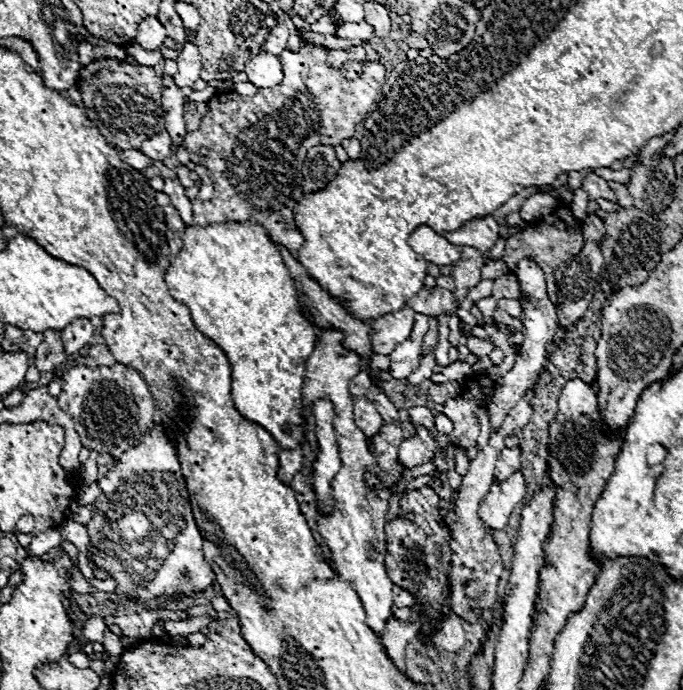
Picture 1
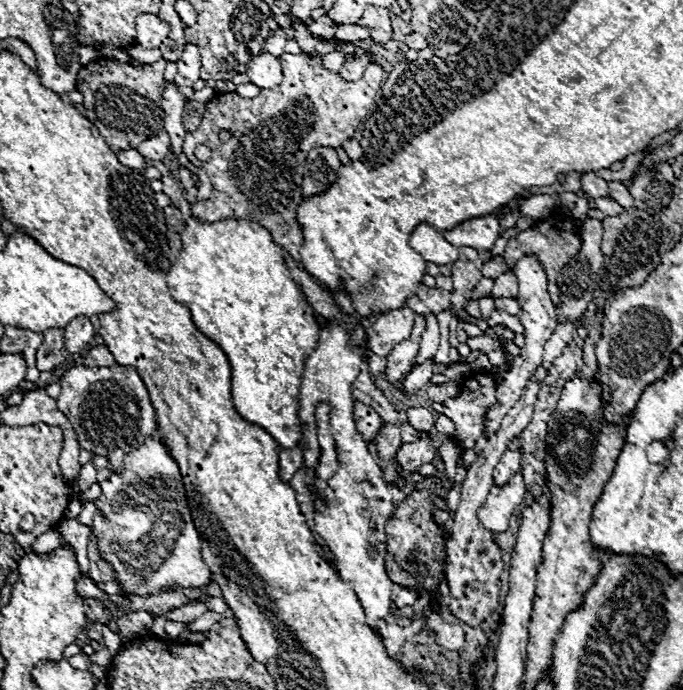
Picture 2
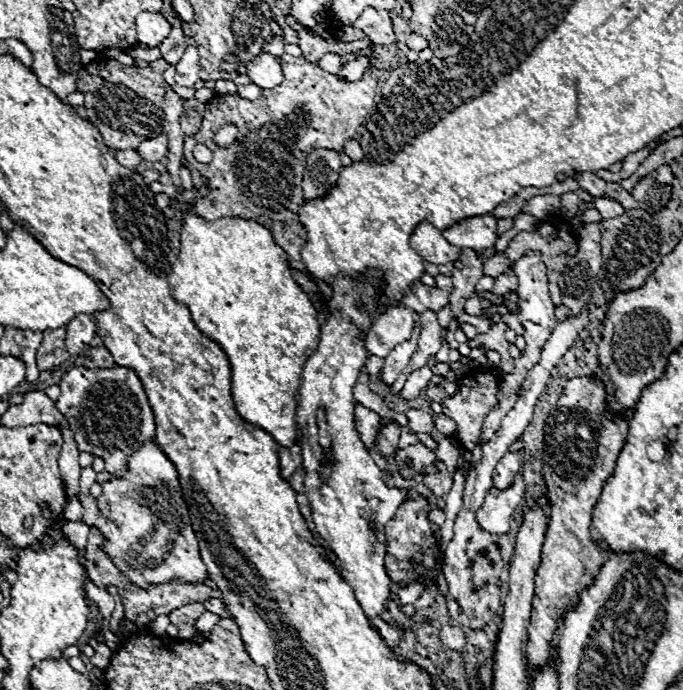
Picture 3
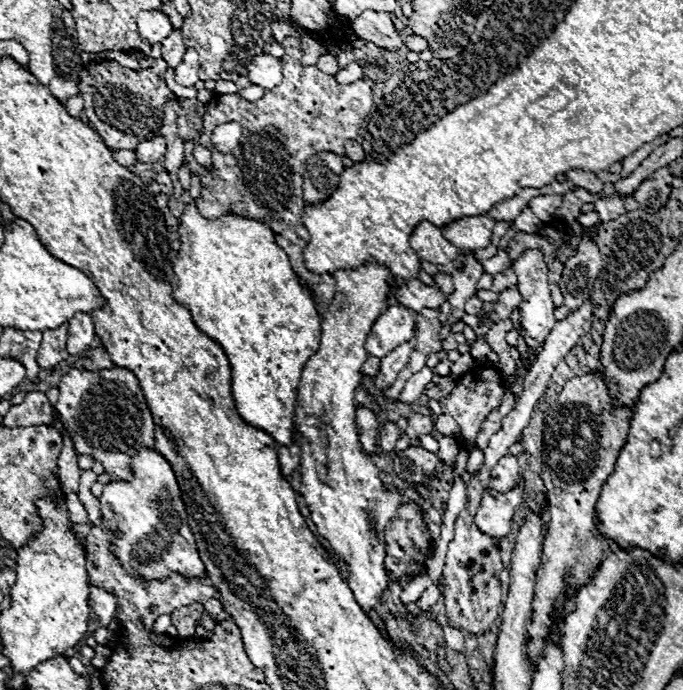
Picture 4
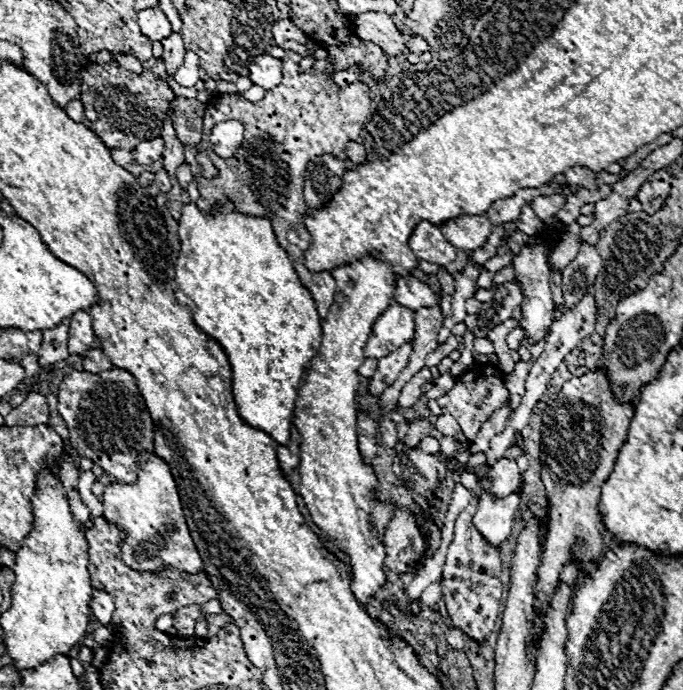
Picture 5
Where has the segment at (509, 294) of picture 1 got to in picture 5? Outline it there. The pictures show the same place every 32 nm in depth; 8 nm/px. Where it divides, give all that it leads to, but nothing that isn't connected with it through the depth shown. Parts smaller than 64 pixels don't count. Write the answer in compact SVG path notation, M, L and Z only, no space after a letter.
M506 266L504 270L500 270L500 272L494 274L494 286L492 286L492 288L498 288L500 284L506 284L506 282L510 282L510 280L514 280L514 278L516 278L514 268L512 268L512 266Z

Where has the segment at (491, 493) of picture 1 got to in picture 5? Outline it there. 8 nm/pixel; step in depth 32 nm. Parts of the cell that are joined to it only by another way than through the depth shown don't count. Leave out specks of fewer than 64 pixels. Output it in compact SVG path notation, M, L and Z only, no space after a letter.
M522 486L518 488L518 492L512 492L506 498L498 498L490 492L482 492L482 498L472 522L478 528L478 532L482 532L482 536L496 548L512 532L514 514L520 504L520 490Z

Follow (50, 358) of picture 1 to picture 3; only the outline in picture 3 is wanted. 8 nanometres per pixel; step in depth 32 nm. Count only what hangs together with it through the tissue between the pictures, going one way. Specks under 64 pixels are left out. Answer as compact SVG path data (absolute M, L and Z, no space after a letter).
M66 328L44 332L44 342L36 354L38 370L52 370L54 366L62 364L68 358L64 338L66 338Z

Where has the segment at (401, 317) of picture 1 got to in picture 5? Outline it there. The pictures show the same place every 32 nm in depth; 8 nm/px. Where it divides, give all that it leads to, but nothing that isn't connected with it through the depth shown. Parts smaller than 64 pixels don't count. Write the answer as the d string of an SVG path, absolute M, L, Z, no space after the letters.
M394 302L374 322L364 354L366 358L384 358L396 348L400 348L404 342L410 342L412 338L414 338L414 310Z

